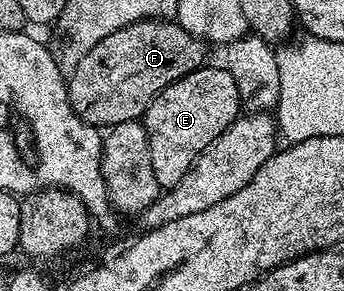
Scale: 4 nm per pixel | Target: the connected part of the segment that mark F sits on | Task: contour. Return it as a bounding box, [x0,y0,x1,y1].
[68,19,207,129]

